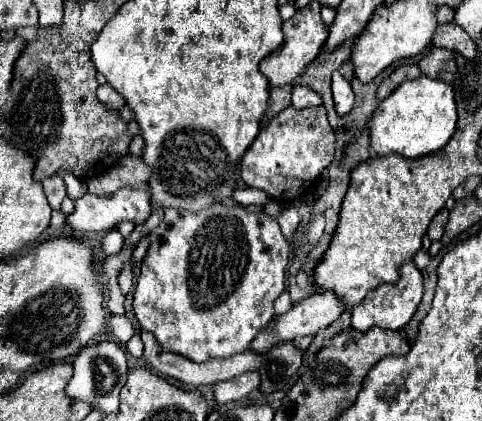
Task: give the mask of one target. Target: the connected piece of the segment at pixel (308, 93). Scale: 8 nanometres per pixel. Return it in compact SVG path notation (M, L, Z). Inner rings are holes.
M294 86L292 88L292 106L298 110L310 108L310 106L322 106L322 98L306 86Z

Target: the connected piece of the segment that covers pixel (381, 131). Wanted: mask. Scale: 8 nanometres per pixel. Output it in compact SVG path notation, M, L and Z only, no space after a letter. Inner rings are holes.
M422 76L418 80L406 80L388 98L384 98L370 116L370 146L376 156L398 154L402 158L422 158L438 152L454 134L456 128L456 104L450 84Z

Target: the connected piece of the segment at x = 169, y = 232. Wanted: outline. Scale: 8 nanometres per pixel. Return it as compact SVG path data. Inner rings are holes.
M212 204L210 208L202 208L200 212L186 212L186 210L176 210L176 208L166 208L164 210L164 220L150 232L150 246L148 252L142 260L140 266L140 278L136 282L136 292L134 292L134 314L142 326L142 330L148 330L156 336L160 346L168 352L178 352L194 362L204 362L210 358L226 358L238 352L246 352L250 348L250 342L256 338L256 334L274 318L274 300L284 292L284 282L286 282L286 264L290 256L290 244L282 236L280 224L270 218L264 212L250 212L244 206L224 206L224 204Z

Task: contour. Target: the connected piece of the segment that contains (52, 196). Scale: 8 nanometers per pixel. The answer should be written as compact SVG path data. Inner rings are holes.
M50 176L50 178L44 178L42 180L42 186L44 186L44 194L50 202L50 208L52 210L58 210L62 200L66 198L66 186L62 182L60 176Z

